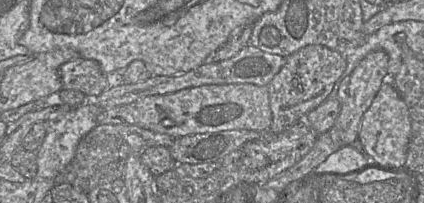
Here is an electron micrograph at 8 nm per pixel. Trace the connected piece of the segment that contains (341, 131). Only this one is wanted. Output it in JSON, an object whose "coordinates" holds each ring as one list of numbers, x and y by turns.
{"coordinates":[[376,50,368,53,355,65,351,73,341,80,337,94,340,102,339,114,333,127,328,131,333,139,339,139,343,145,351,145,358,138,362,117,379,91,387,70,387,53]]}

